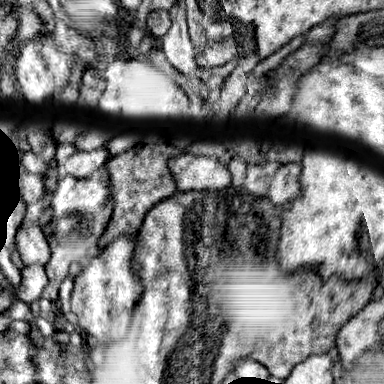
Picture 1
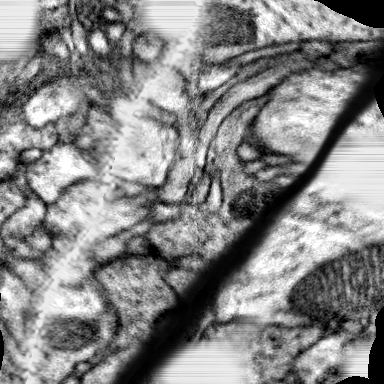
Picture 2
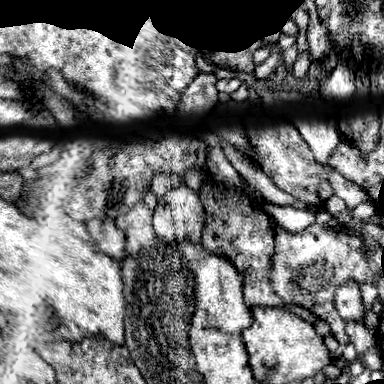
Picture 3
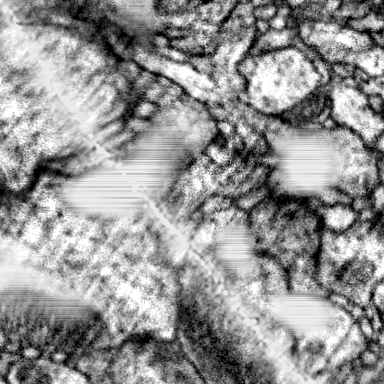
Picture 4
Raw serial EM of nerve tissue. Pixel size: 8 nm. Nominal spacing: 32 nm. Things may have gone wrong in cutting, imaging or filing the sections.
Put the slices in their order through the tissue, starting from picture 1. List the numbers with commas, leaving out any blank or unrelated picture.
1, 2, 3, 4

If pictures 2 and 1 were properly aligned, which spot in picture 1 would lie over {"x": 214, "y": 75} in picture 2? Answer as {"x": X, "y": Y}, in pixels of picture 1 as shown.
{"x": 216, "y": 52}

